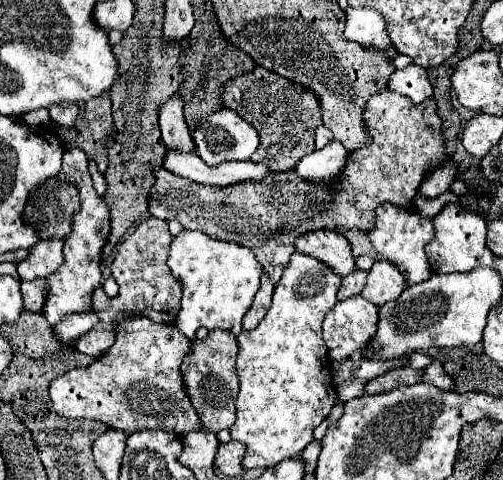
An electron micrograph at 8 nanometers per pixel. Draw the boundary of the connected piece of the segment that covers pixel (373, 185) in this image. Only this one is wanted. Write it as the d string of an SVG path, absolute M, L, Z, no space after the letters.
M383 89L381 93L373 95L367 103L367 129L371 131L371 145L361 147L353 151L347 157L347 165L343 175L339 177L339 187L315 187L303 179L297 177L295 171L289 173L275 173L273 179L265 177L263 181L245 181L245 183L235 183L231 187L211 187L211 185L199 185L195 181L183 179L167 169L155 169L155 187L151 187L149 195L149 213L157 219L163 221L179 221L185 229L199 229L211 237L223 239L223 241L233 241L239 245L249 247L257 261L263 265L265 273L273 283L279 283L283 269L287 267L291 255L295 253L295 237L315 231L315 229L363 229L369 231L373 227L373 211L379 203L389 201L399 207L409 207L411 201L417 195L417 187L421 185L423 177L427 171L433 171L437 167L443 167L445 161L445 139L443 139L443 125L441 119L437 117L437 105L435 99L427 99L421 105L411 103L407 97Z

